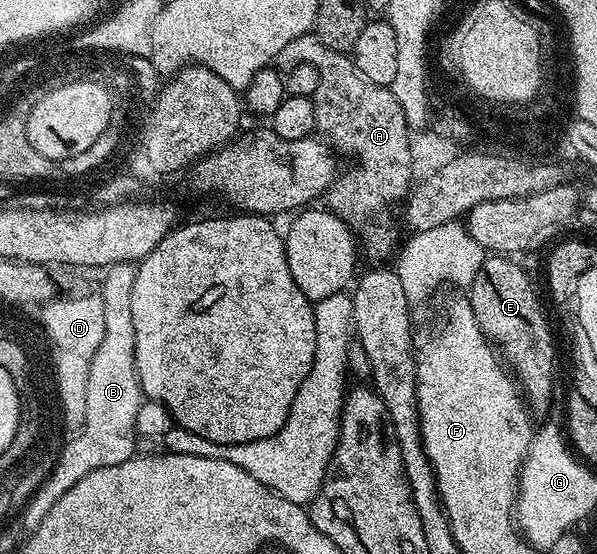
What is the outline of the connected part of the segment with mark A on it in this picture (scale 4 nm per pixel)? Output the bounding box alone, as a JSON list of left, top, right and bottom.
[277,32,415,258]

